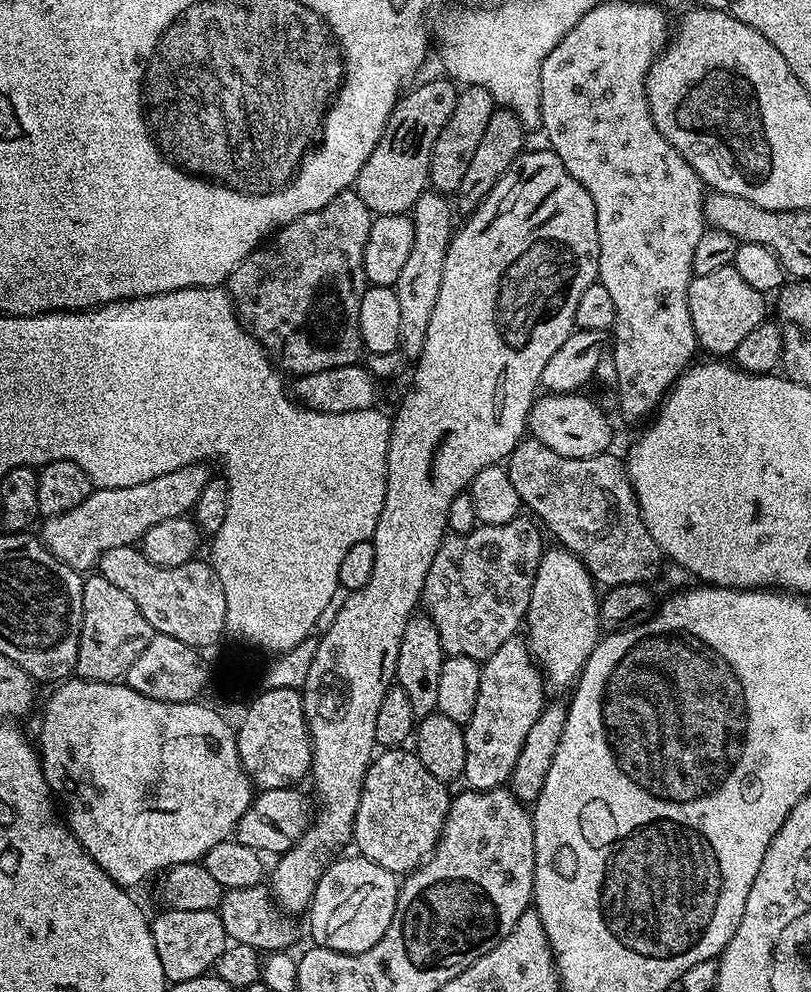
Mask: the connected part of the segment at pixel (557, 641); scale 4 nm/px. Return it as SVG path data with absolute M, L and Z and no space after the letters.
M549 547L540 557L540 565L534 578L534 590L530 594L530 606L526 617L526 643L540 669L545 681L556 688L564 688L579 677L586 666L590 654L602 639L600 626L600 605L598 603L597 585L591 573L584 567L584 562L564 547Z

